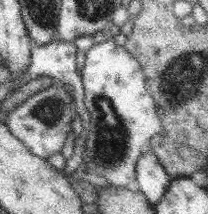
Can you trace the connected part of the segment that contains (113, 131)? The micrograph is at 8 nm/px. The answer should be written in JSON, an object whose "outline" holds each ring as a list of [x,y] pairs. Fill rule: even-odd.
{"outline":[[[98,38],[86,57],[80,73],[85,88],[84,104],[91,120],[80,170],[96,182],[105,181],[115,187],[137,191],[136,162],[141,155],[151,152],[151,139],[162,132],[154,97],[147,90],[138,60],[115,41]]]}

